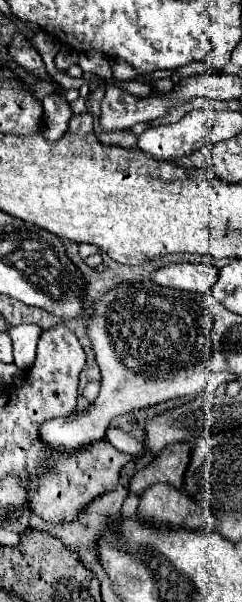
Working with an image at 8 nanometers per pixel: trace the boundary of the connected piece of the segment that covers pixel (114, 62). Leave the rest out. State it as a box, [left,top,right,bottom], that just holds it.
[110,59,136,81]

